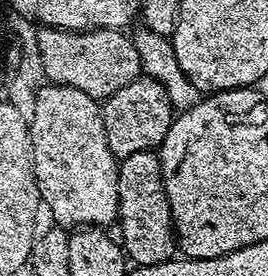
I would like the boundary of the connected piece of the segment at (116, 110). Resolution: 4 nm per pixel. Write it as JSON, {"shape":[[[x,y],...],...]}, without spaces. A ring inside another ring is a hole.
{"shape":[[[145,75],[128,83],[128,87],[120,87],[120,91],[116,91],[101,102],[100,108],[108,147],[112,155],[119,159],[136,155],[136,151],[157,150],[164,135],[168,135],[168,127],[176,116],[176,110],[170,106],[168,93],[164,91],[164,87],[160,87],[156,79]]]}

